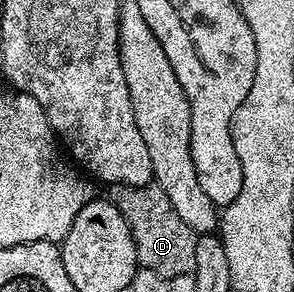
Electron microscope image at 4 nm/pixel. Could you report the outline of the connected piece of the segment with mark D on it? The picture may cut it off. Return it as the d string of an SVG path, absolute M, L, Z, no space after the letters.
M153 182L144 186L111 184L108 192L110 203L116 206L116 210L120 210L120 214L124 214L132 230L138 262L142 268L161 276L185 276L193 273L198 236L180 219L180 214L172 210L172 202L168 202L168 194L164 194L160 185Z

